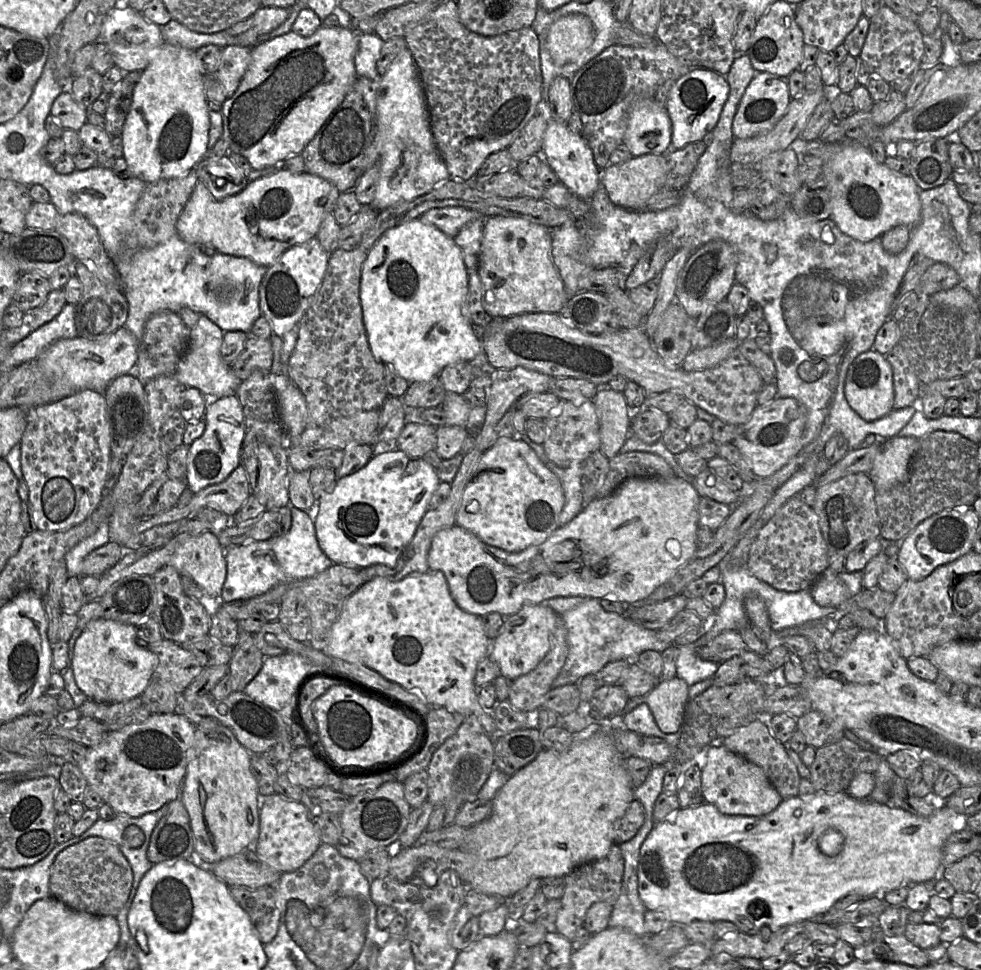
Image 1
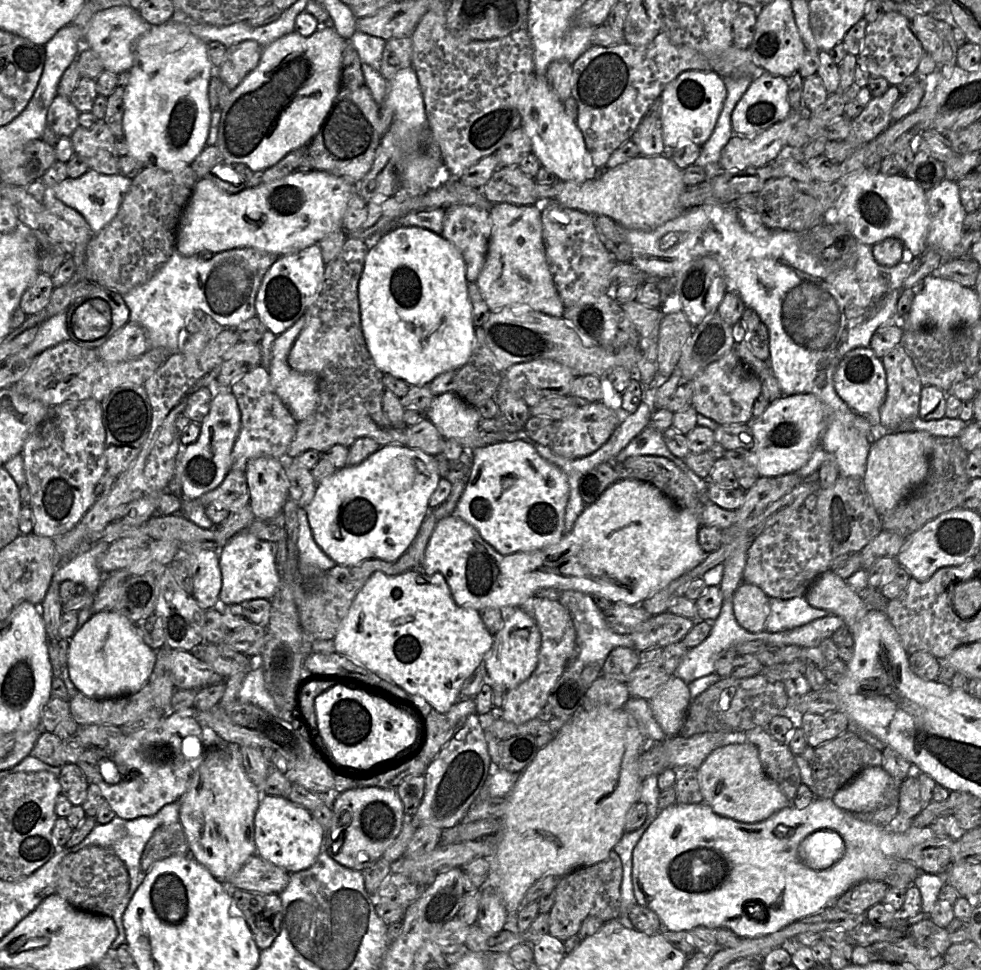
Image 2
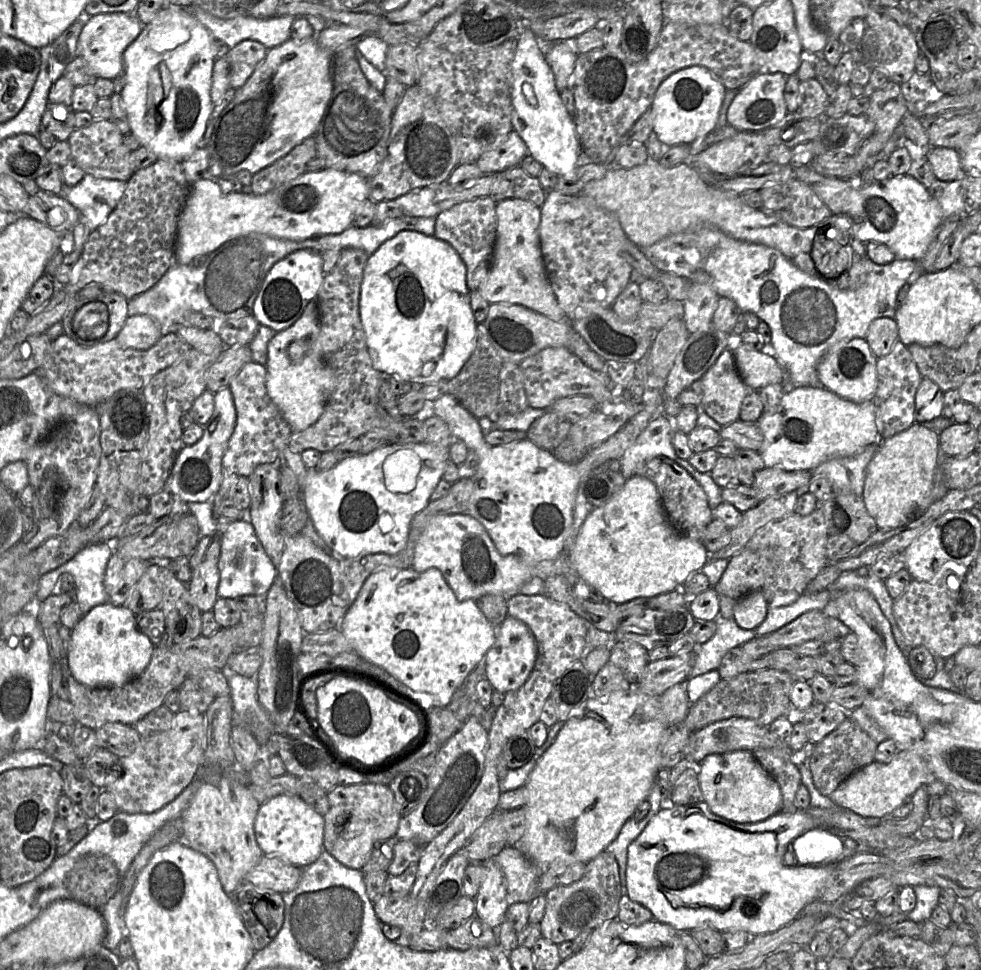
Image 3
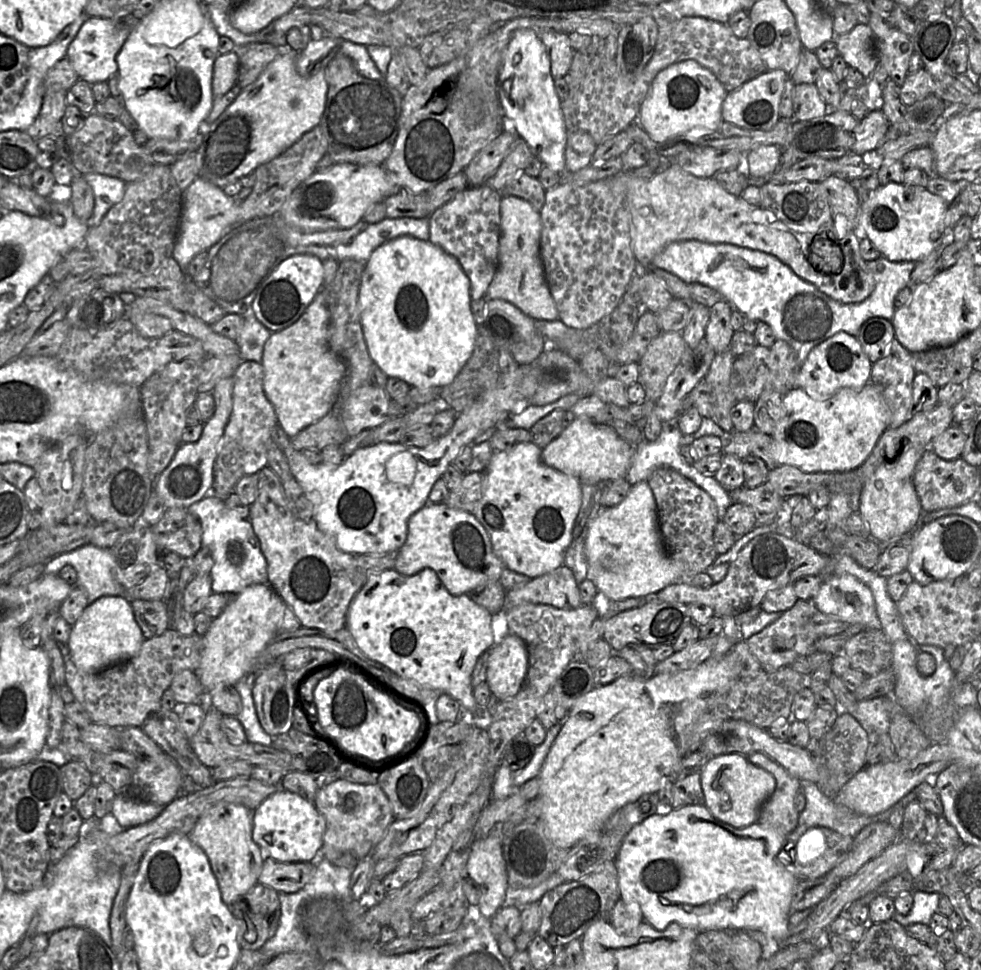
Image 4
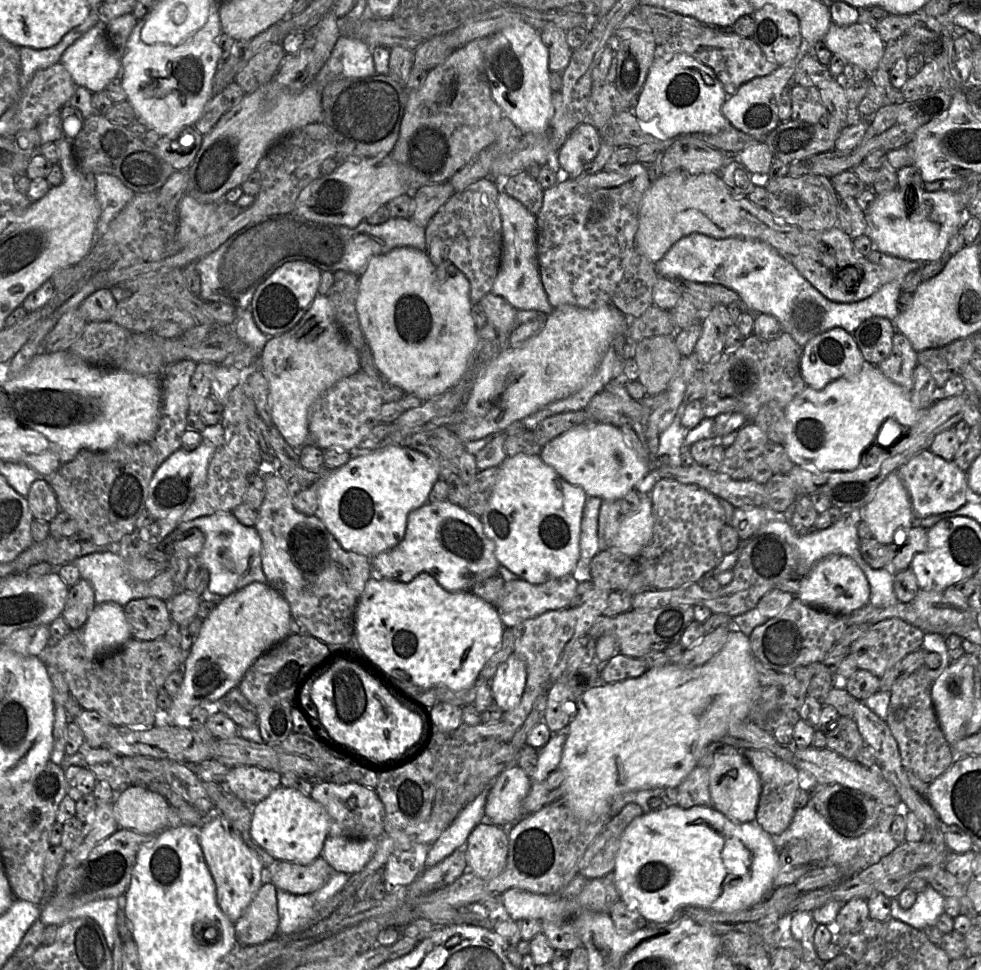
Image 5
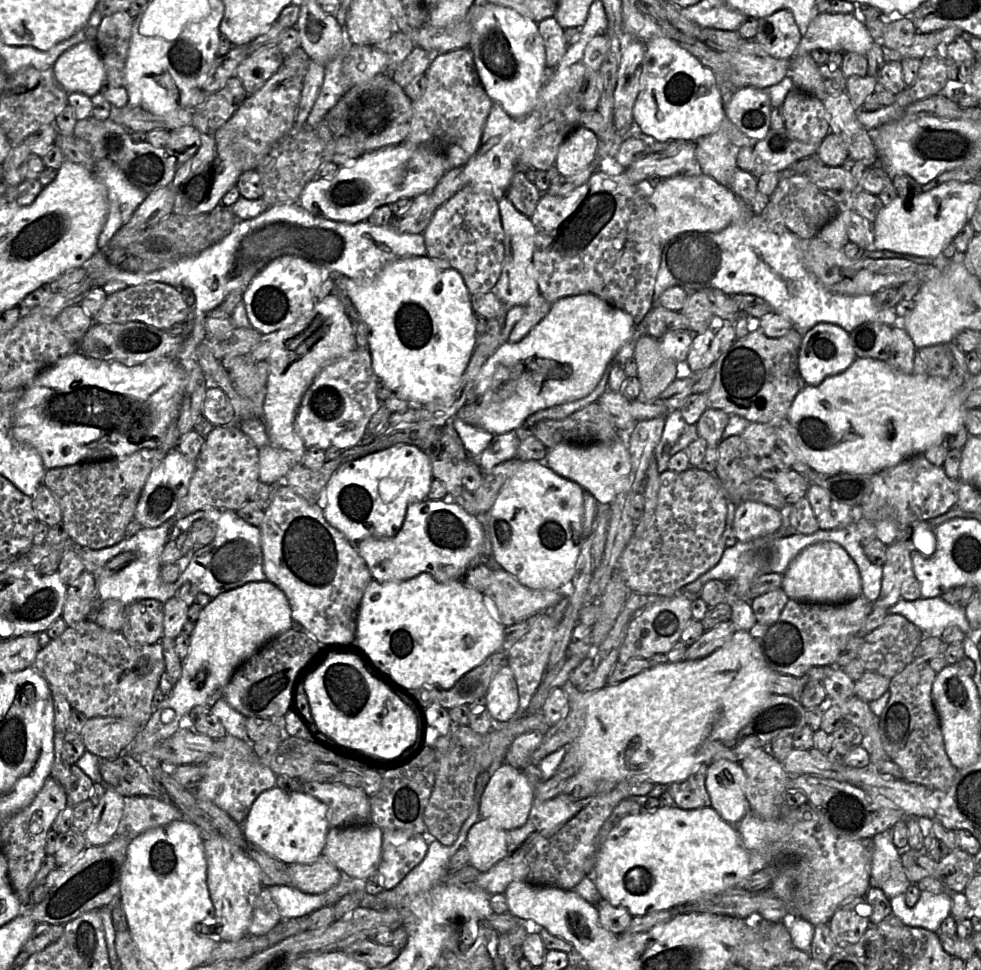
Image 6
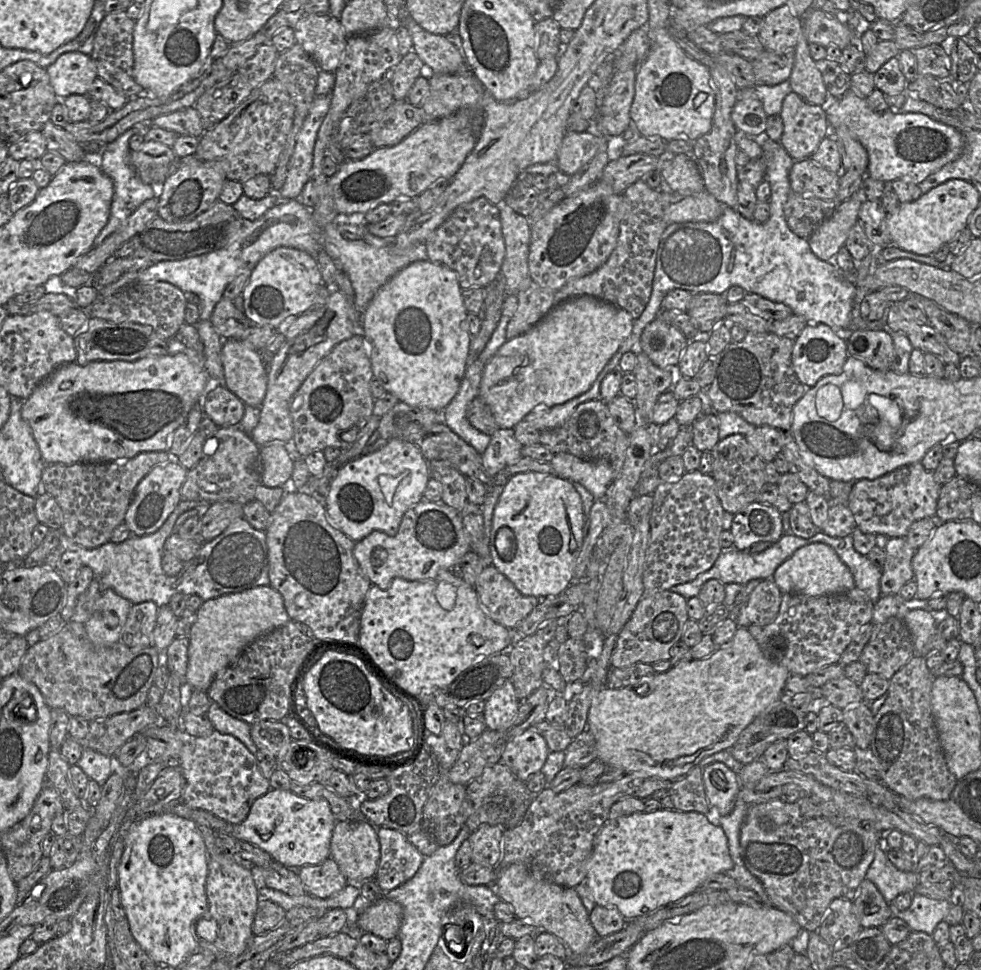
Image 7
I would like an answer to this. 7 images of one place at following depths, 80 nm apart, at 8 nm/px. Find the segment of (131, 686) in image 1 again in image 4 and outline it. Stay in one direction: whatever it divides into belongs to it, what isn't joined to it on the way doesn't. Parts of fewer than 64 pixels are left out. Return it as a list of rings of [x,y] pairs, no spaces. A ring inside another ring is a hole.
[[[103,596],[88,605],[72,626],[66,648],[81,671],[94,673],[134,657],[144,640],[130,600],[124,596]]]

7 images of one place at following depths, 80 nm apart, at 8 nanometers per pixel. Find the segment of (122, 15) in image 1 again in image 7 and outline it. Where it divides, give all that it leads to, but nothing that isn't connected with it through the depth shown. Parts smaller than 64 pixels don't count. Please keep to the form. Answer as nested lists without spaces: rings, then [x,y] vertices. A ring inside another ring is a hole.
[[[66,52],[46,68],[51,86],[60,100],[72,94],[86,95],[98,77],[90,55]]]

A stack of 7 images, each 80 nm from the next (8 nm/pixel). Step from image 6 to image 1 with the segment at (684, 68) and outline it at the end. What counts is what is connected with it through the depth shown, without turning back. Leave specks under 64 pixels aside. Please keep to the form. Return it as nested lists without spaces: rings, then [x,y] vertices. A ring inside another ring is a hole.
[[[695,68],[678,78],[670,89],[665,109],[671,120],[671,147],[681,149],[702,140],[718,123],[729,96],[725,76],[708,69]]]

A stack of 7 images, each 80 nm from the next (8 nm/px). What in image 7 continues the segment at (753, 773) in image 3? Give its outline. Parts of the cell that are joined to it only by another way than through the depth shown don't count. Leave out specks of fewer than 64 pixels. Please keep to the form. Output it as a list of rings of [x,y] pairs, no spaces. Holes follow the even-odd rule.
[[[718,761],[704,769],[703,783],[711,807],[715,808],[720,816],[731,813],[741,788],[738,774]]]

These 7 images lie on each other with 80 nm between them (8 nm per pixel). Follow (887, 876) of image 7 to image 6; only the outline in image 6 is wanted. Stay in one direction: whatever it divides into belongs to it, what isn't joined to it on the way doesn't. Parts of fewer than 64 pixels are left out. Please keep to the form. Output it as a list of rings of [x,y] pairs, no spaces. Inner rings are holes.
[[[890,829],[872,838],[870,885],[882,890],[889,900],[904,895],[910,885],[916,885],[904,873],[901,852],[893,843]]]

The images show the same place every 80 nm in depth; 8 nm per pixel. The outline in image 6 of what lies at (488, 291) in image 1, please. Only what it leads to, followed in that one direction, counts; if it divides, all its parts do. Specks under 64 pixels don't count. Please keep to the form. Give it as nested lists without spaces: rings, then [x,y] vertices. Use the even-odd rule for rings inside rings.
[[[507,197],[498,201],[502,227],[504,230],[504,260],[501,275],[491,290],[507,307],[525,306],[539,294],[532,263],[535,243],[535,228],[530,218],[520,213]]]

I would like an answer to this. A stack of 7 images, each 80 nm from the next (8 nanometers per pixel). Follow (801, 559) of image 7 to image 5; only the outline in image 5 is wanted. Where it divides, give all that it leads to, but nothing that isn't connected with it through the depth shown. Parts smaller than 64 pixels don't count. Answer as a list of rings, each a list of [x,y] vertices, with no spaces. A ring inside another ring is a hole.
[[[831,555],[817,562],[802,579],[795,597],[834,614],[850,614],[869,603],[870,587],[866,576],[854,560],[842,555]]]

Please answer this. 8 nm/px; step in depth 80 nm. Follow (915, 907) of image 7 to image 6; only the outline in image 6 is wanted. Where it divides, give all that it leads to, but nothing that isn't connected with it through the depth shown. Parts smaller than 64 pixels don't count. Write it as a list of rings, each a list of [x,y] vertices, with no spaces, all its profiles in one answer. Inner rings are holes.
[[[944,891],[940,894],[921,892],[913,907],[904,902],[904,895],[890,899],[891,914],[899,918],[904,925],[939,932],[941,922],[950,915],[951,894]]]

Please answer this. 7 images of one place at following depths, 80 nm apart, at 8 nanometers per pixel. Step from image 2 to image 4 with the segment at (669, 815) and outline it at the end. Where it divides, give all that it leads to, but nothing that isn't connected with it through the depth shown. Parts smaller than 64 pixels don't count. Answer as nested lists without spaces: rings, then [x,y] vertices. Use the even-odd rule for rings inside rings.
[[[705,805],[653,814],[629,831],[615,859],[621,898],[638,903],[644,920],[656,929],[676,922],[698,931],[762,932],[781,947],[789,945],[789,919],[798,879],[782,861],[787,836],[759,822],[735,827],[713,816]]]

